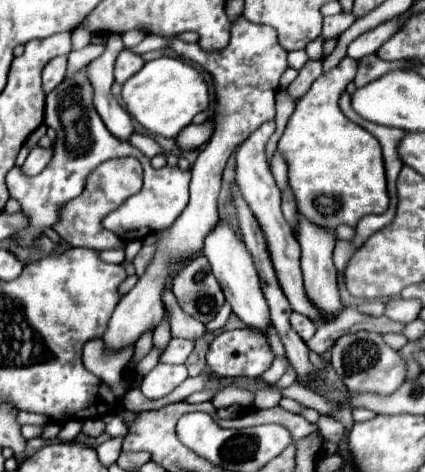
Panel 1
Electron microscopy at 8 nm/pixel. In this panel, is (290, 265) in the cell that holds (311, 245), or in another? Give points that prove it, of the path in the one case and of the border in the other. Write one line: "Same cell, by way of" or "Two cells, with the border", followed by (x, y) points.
Two cells, with the border (296, 236), (301, 247), (300, 263), (307, 296), (310, 298), (311, 304), (319, 312), (323, 313), (323, 316), (333, 318)

